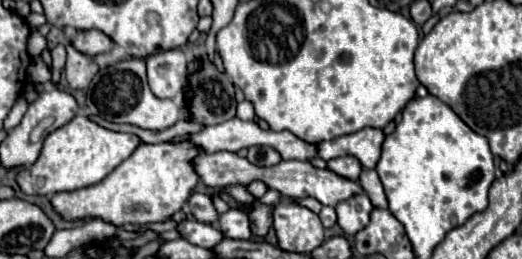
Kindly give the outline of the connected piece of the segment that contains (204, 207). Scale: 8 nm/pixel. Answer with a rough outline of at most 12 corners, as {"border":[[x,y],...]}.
{"border":[[202,193],[188,199],[192,215],[208,225],[218,223],[212,199]]}

